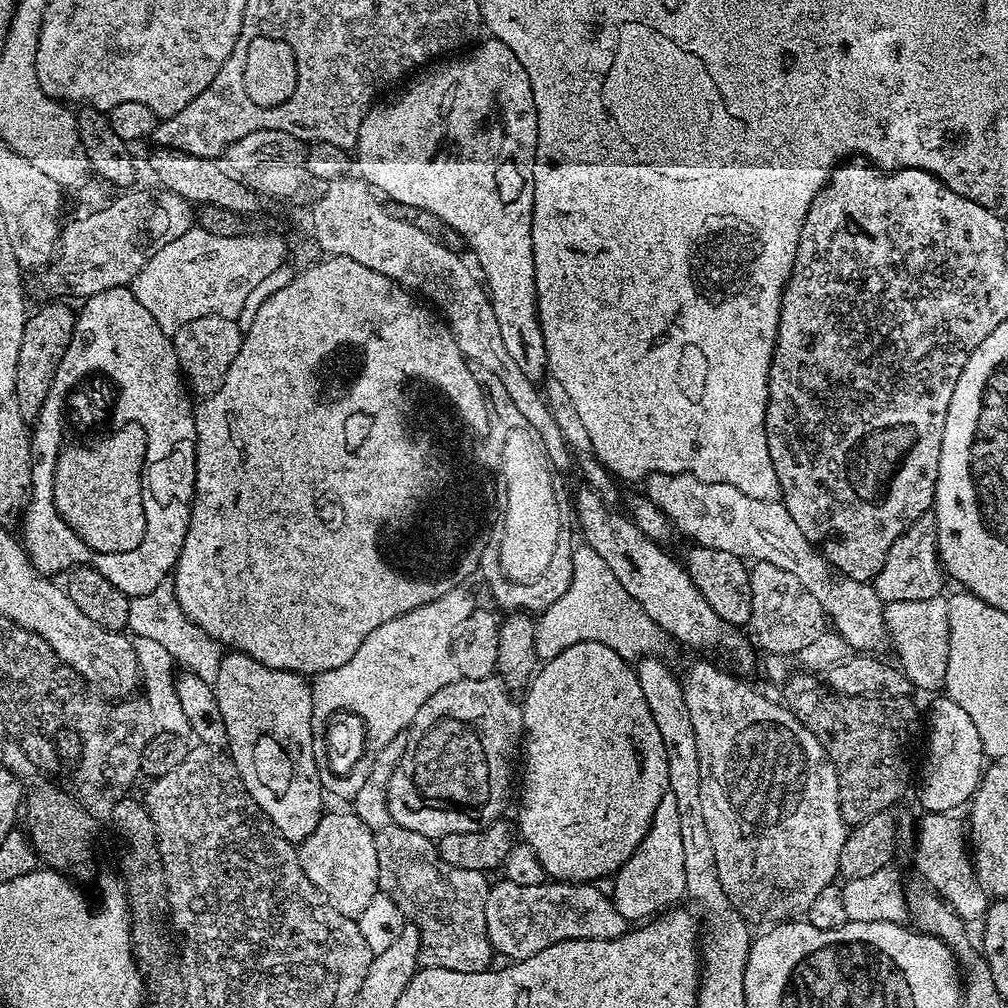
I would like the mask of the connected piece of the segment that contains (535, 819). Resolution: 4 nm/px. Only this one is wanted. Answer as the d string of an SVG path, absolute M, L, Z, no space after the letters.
M578 642L574 646L562 650L562 654L558 654L558 658L543 661L542 667L533 675L524 694L524 700L522 696L524 785L520 788L519 839L528 844L530 850L534 850L534 854L538 856L538 862L542 862L545 877L569 884L600 882L603 876L611 877L632 857L634 850L642 842L642 838L646 838L650 822L654 818L654 810L658 810L658 802L662 802L662 794L668 792L666 750L662 747L658 726L654 726L650 706L646 706L646 694L642 694L642 686L636 677L635 667L629 661L623 660L614 650L610 650L610 646L602 646L602 642Z

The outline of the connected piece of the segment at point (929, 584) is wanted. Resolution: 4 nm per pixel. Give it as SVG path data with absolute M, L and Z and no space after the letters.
M929 510L922 514L904 531L890 546L890 554L886 554L886 562L882 562L882 570L878 570L874 587L878 598L885 604L890 602L918 602L922 598L934 598L945 590L946 573L940 567L940 555L936 546L936 514Z

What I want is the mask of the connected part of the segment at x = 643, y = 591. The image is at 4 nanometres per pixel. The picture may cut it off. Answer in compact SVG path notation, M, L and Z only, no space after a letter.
M581 487L576 496L576 520L580 523L580 532L584 535L587 547L606 566L610 566L610 574L614 574L616 582L638 602L638 606L656 623L665 637L673 636L680 644L689 644L692 648L721 648L732 655L736 663L735 671L745 674L752 668L753 645L740 637L741 633L730 624L725 624L714 610L710 610L710 602L702 598L702 594L692 584L688 569L679 559L676 560L668 552L663 552L661 545L655 540L646 538L642 530L623 511L615 512L597 492L591 488Z

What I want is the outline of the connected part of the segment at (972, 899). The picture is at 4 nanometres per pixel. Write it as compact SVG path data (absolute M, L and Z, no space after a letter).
M924 818L916 832L916 860L920 863L920 872L933 893L939 894L951 904L965 922L983 921L990 897L984 887L976 880L970 848L966 843L966 832L956 818Z

